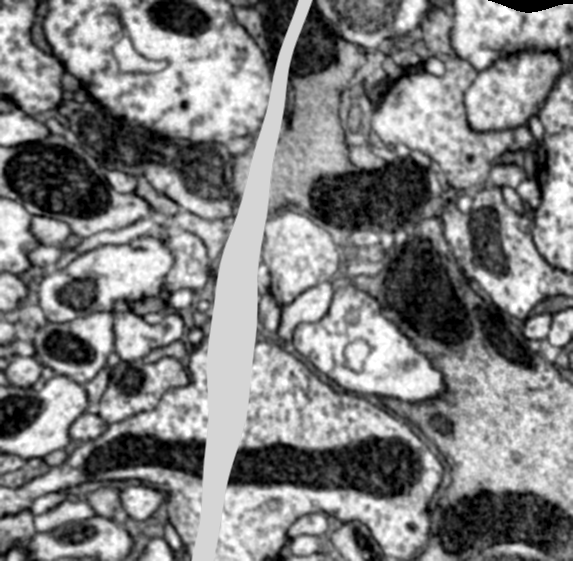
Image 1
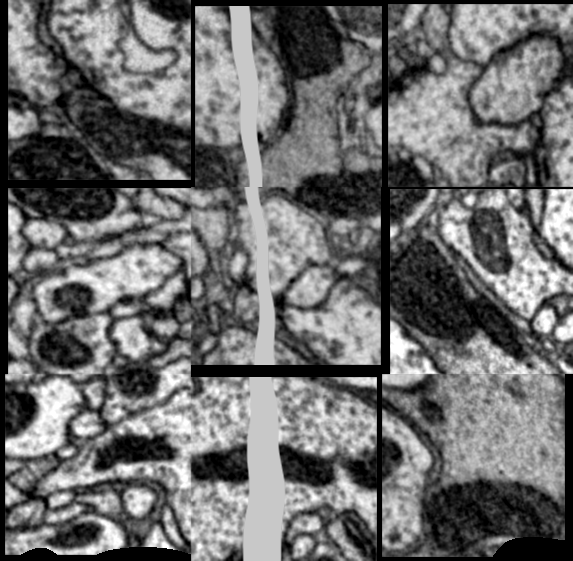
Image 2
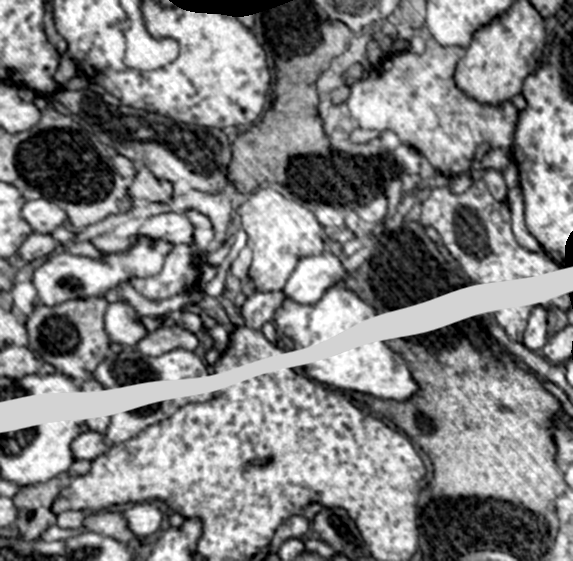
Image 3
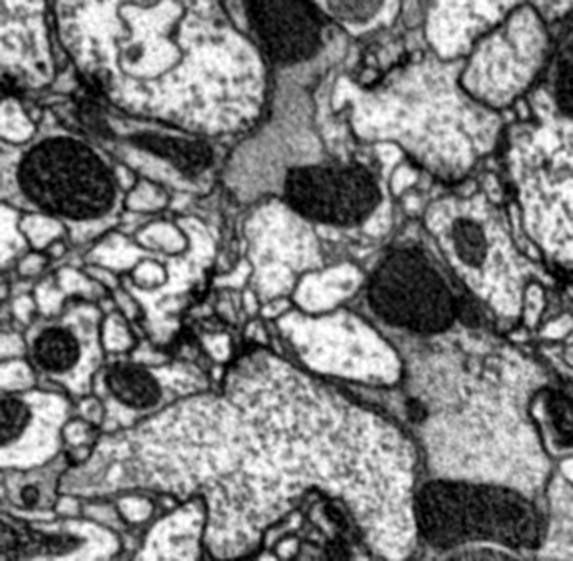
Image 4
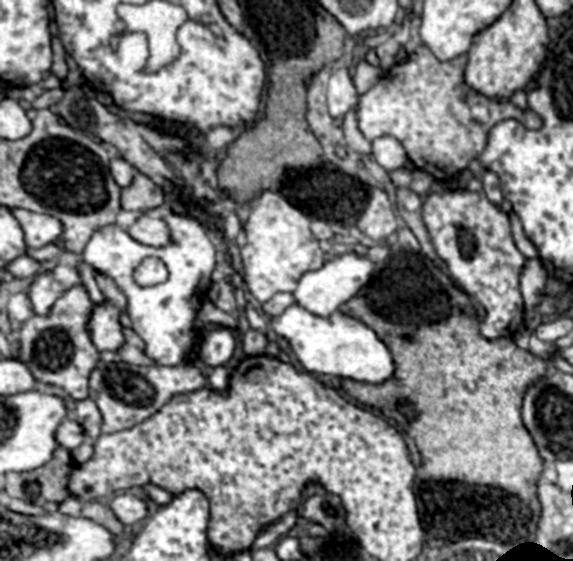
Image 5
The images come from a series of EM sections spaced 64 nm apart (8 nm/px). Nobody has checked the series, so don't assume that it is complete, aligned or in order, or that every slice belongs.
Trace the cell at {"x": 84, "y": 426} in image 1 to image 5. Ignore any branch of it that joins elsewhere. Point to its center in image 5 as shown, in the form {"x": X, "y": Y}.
{"x": 70, "y": 435}

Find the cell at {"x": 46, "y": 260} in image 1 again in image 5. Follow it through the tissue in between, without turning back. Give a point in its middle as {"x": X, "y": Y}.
{"x": 24, "y": 267}

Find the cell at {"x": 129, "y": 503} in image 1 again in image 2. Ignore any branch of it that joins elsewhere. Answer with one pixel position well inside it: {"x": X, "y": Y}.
{"x": 138, "y": 502}

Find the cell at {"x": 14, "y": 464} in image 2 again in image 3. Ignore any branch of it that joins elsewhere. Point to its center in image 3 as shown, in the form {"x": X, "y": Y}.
{"x": 4, "y": 488}

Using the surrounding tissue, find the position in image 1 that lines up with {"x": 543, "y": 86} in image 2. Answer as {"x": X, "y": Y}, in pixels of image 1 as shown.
{"x": 541, "y": 86}

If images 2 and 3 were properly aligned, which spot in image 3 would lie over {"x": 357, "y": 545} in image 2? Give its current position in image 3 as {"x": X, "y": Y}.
{"x": 347, "y": 547}

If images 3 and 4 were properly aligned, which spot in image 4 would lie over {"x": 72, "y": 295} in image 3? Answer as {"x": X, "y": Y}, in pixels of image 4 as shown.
{"x": 75, "y": 309}

